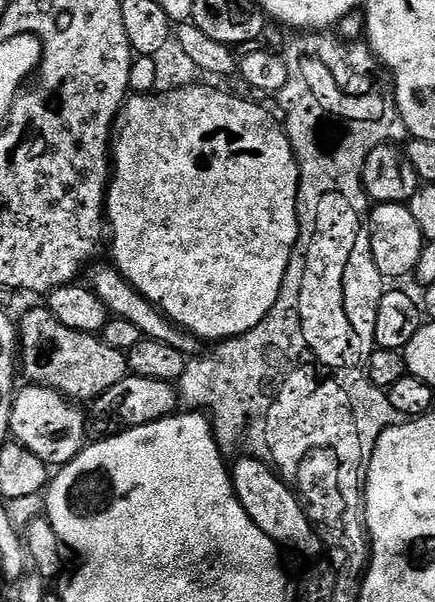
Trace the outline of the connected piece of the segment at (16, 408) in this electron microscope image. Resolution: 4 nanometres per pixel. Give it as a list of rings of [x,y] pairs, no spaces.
[[[28,384],[24,389],[21,387],[12,399],[11,435],[15,443],[28,448],[46,465],[66,465],[86,446],[84,435],[88,428],[84,425],[83,414],[76,408],[79,407],[61,392],[40,384]]]

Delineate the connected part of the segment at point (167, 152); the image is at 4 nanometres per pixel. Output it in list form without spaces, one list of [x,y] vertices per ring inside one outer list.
[[[202,83],[202,84],[196,84],[196,85],[194,85],[194,86],[193,86],[193,87],[192,87],[192,88],[183,88],[183,89],[182,89],[182,90],[174,90],[174,91],[173,91],[173,92],[161,92],[161,91],[157,91],[157,92],[156,92],[156,93],[155,93],[155,94],[132,94],[132,95],[129,95],[129,96],[128,96],[128,97],[127,97],[127,99],[125,99],[125,101],[124,101],[124,106],[123,106],[123,108],[121,108],[121,109],[120,109],[120,114],[119,114],[119,117],[118,117],[118,144],[119,144],[119,140],[120,140],[120,153],[118,153],[118,154],[117,154],[117,156],[116,156],[116,153],[115,153],[115,156],[114,156],[114,175],[113,175],[113,176],[112,176],[112,177],[111,177],[111,180],[110,180],[110,183],[109,183],[109,185],[108,185],[108,190],[107,190],[107,193],[106,193],[106,224],[107,224],[107,227],[108,227],[108,228],[109,228],[109,229],[110,229],[110,236],[111,236],[111,232],[112,232],[112,256],[113,256],[113,258],[112,258],[112,257],[111,257],[111,259],[112,259],[112,260],[113,260],[113,261],[114,261],[114,267],[115,267],[115,268],[116,268],[116,269],[118,269],[118,271],[120,271],[120,273],[122,273],[122,275],[124,275],[124,279],[125,279],[125,280],[127,280],[127,281],[128,281],[128,283],[129,283],[129,284],[132,284],[132,285],[134,285],[134,287],[136,287],[136,288],[137,288],[137,289],[138,289],[138,291],[140,291],[140,293],[142,293],[142,294],[143,294],[143,296],[145,296],[145,298],[146,298],[146,299],[147,299],[147,300],[149,300],[149,302],[150,302],[150,303],[152,303],[152,304],[154,304],[154,305],[156,305],[156,307],[157,307],[157,308],[159,308],[159,309],[160,309],[160,311],[161,311],[161,312],[163,312],[163,313],[164,313],[164,315],[165,315],[165,316],[167,316],[167,317],[168,317],[168,319],[169,319],[169,320],[171,320],[171,321],[172,321],[172,323],[173,323],[173,324],[175,324],[175,325],[176,325],[176,327],[177,327],[177,328],[182,328],[182,329],[184,329],[184,331],[186,331],[186,332],[191,332],[191,333],[192,333],[192,335],[193,335],[193,336],[195,336],[195,337],[197,337],[197,338],[199,338],[199,339],[200,339],[200,340],[201,340],[201,341],[204,341],[204,342],[207,342],[207,340],[212,340],[212,341],[211,341],[211,342],[223,342],[223,341],[226,341],[226,340],[235,340],[235,339],[236,339],[236,337],[238,337],[238,336],[241,336],[241,335],[242,335],[242,334],[246,334],[246,333],[247,333],[247,332],[249,332],[249,331],[250,331],[250,330],[254,330],[254,326],[258,326],[258,325],[259,325],[259,324],[261,324],[261,323],[262,323],[262,322],[263,322],[263,320],[266,320],[266,319],[267,319],[267,318],[268,318],[268,315],[269,315],[269,314],[270,314],[270,310],[271,310],[271,309],[272,309],[272,307],[273,307],[273,306],[274,306],[274,302],[278,302],[278,290],[282,290],[282,278],[286,278],[286,266],[290,266],[290,265],[291,265],[291,264],[293,264],[293,263],[294,263],[294,257],[292,257],[292,251],[294,251],[294,250],[295,250],[295,248],[296,248],[296,239],[298,239],[298,238],[299,238],[299,236],[300,236],[300,235],[302,235],[302,229],[301,229],[301,227],[300,227],[300,224],[299,224],[299,216],[298,216],[298,214],[297,214],[297,213],[296,213],[296,199],[297,199],[297,198],[298,198],[298,190],[299,190],[299,176],[300,176],[300,168],[299,168],[299,166],[298,166],[298,165],[296,165],[296,158],[295,158],[295,151],[294,151],[294,149],[292,149],[292,148],[291,148],[291,142],[289,142],[289,140],[288,140],[288,138],[287,138],[287,134],[286,134],[286,132],[285,132],[285,125],[284,125],[284,124],[283,124],[283,123],[281,123],[281,121],[280,121],[280,120],[278,120],[278,121],[276,121],[276,120],[275,120],[275,118],[274,118],[274,117],[272,117],[272,116],[271,116],[271,114],[270,114],[270,113],[268,113],[268,112],[267,112],[267,110],[266,110],[266,109],[264,109],[264,108],[263,108],[263,106],[262,106],[262,105],[260,105],[260,104],[255,104],[255,102],[254,102],[254,101],[252,101],[252,100],[243,100],[243,98],[242,98],[242,97],[240,97],[240,96],[231,96],[231,94],[230,94],[230,93],[228,93],[228,92],[219,92],[219,90],[218,90],[218,89],[216,89],[216,88],[208,88],[208,87],[209,87],[209,85],[208,85],[208,84],[207,84],[207,83]]]

